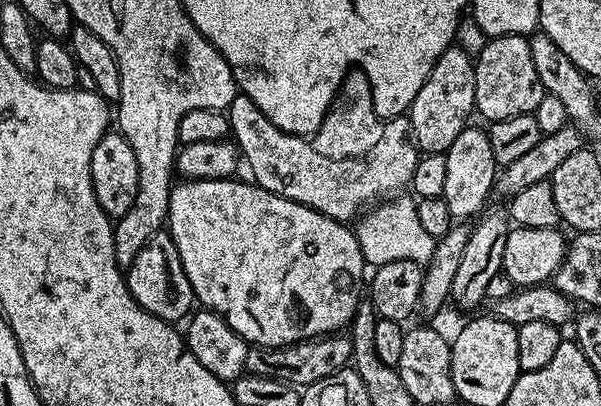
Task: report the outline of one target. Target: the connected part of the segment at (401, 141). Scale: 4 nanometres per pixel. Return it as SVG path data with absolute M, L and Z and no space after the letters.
M237 94L226 115L231 139L246 168L248 164L252 171L251 179L255 183L341 222L355 221L369 206L401 195L411 185L414 166L418 166L421 158L412 138L412 121L407 115L393 116L385 123L382 138L366 157L366 162L335 161L318 154L311 139L274 126L274 122L270 122L270 118L266 118L266 114L262 114L262 110L258 110L246 95Z

